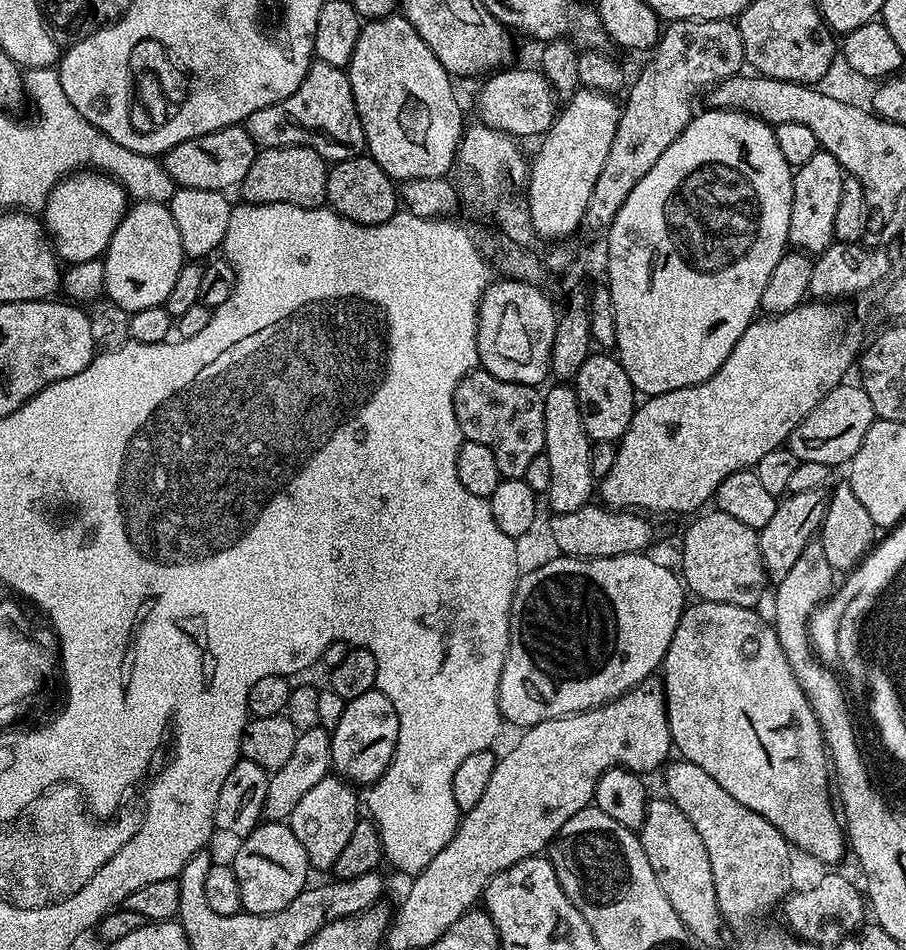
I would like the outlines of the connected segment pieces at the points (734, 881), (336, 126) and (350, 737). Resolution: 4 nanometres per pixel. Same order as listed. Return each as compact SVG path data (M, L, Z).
M683 758L677 761L677 764L669 763L663 769L664 784L668 787L666 796L690 820L699 837L702 838L703 845L706 846L710 868L713 870L714 894L717 895L721 917L727 923L729 920L732 924L752 924L755 920L770 915L775 908L777 911L782 901L789 895L787 892L792 888L794 852L788 840L774 825L766 822L762 814L754 814L754 810L742 806L738 798L726 794L726 790L722 790L722 786L718 786L718 782L714 782L714 778L706 774L706 770L702 770L702 766L694 766L694 762Z
M313 59L312 65L308 67L306 78L290 94L290 98L280 101L279 104L271 104L262 110L254 110L244 119L243 128L250 134L257 149L281 148L283 144L301 144L312 148L325 162L338 160L349 160L355 156L365 155L364 131L362 122L358 118L358 110L354 106L354 94L350 90L350 78L345 69L338 66L330 66L326 62Z
M378 690L347 701L342 718L338 718L338 726L331 729L330 735L335 775L356 786L375 784L377 778L388 769L398 742L398 714L394 714L394 702Z

